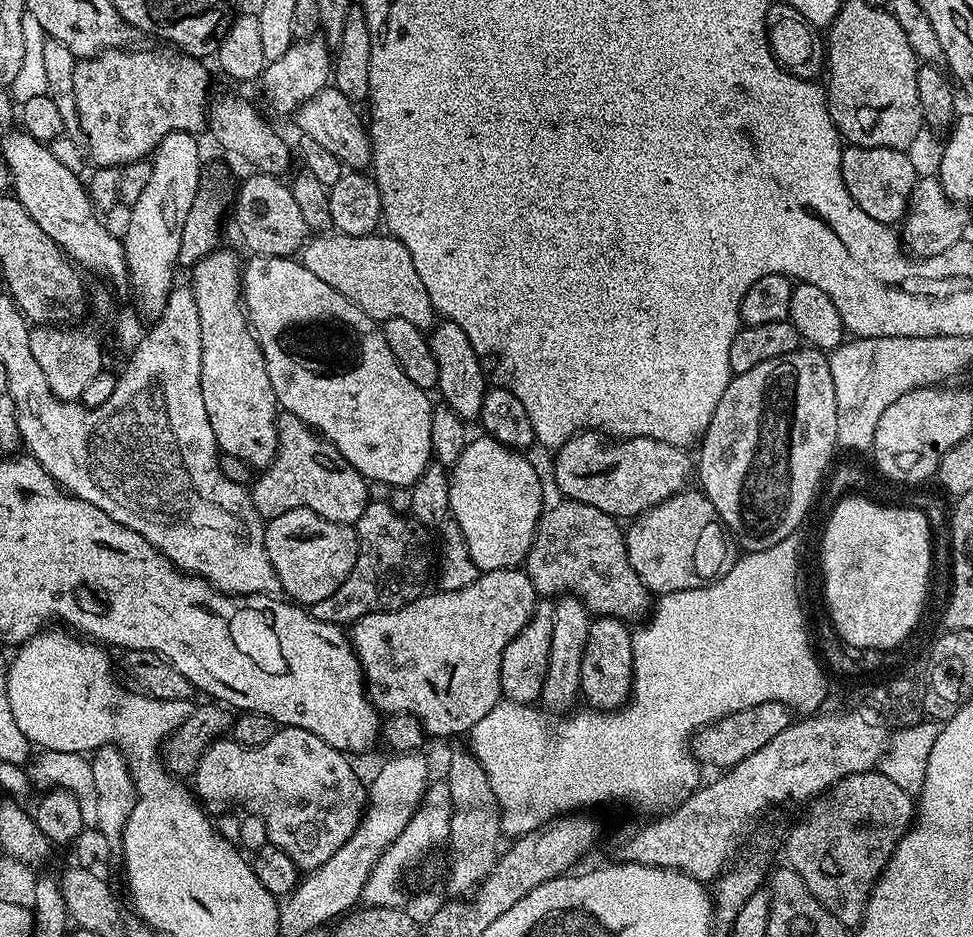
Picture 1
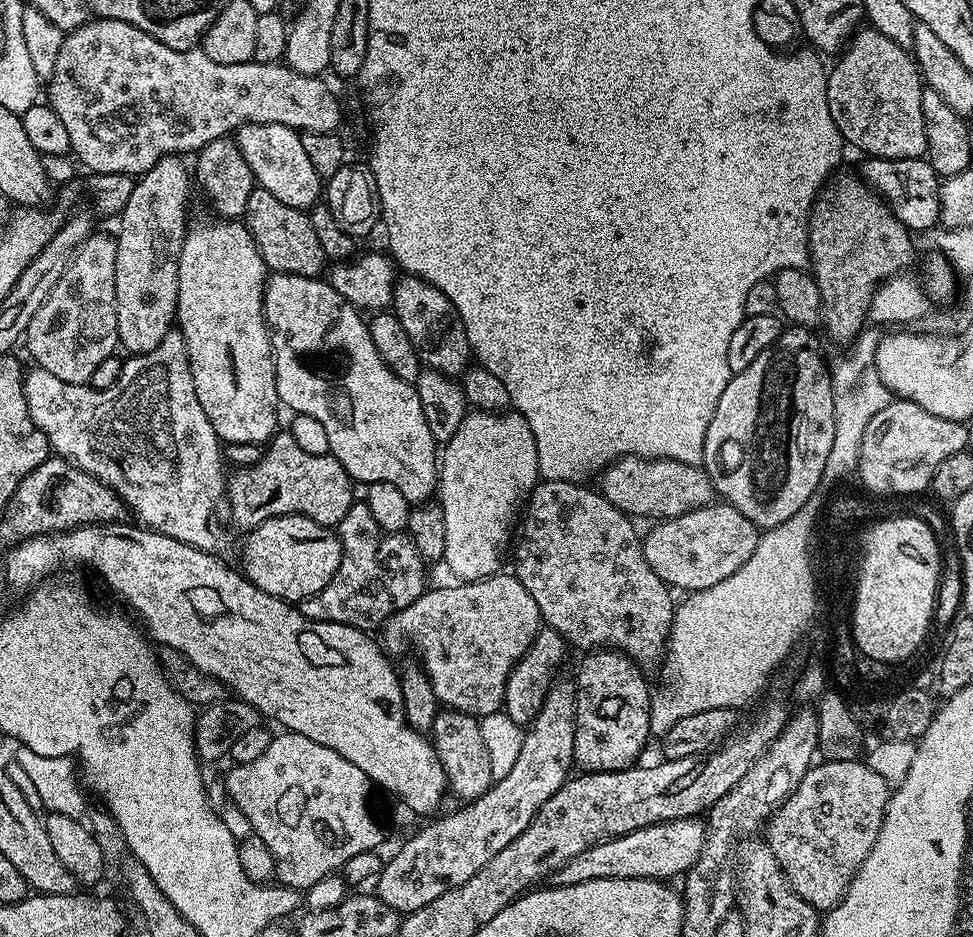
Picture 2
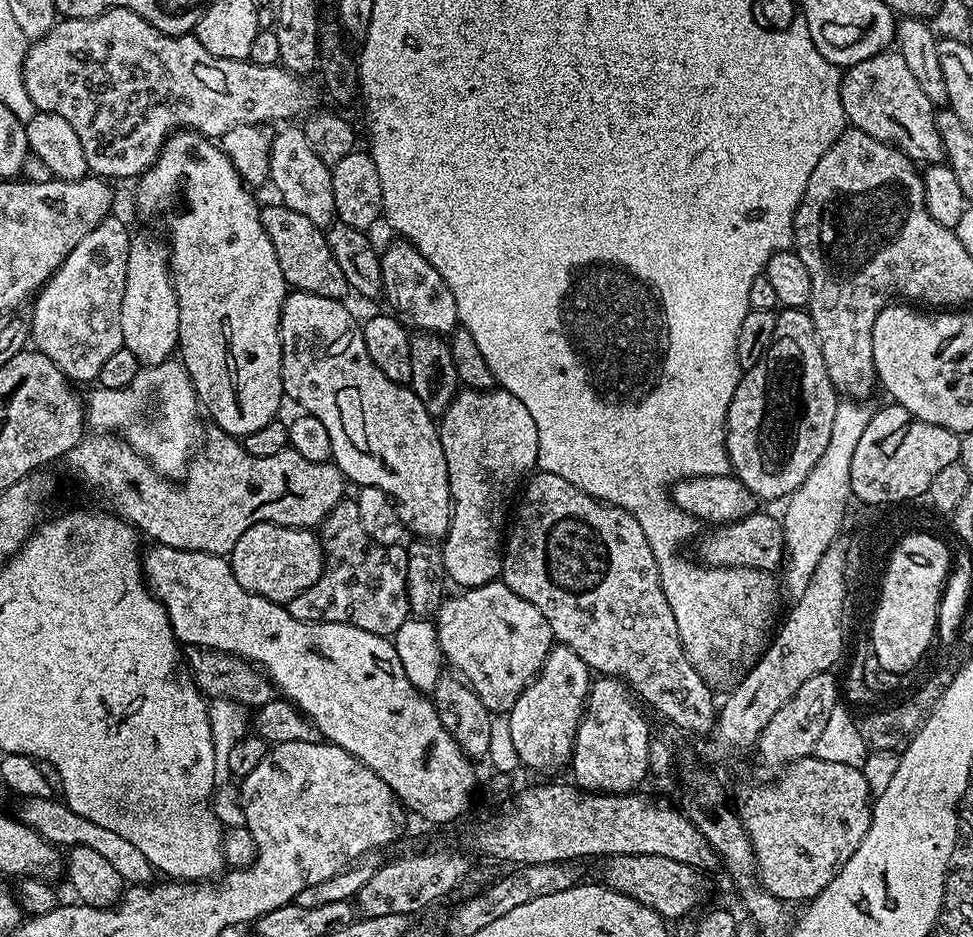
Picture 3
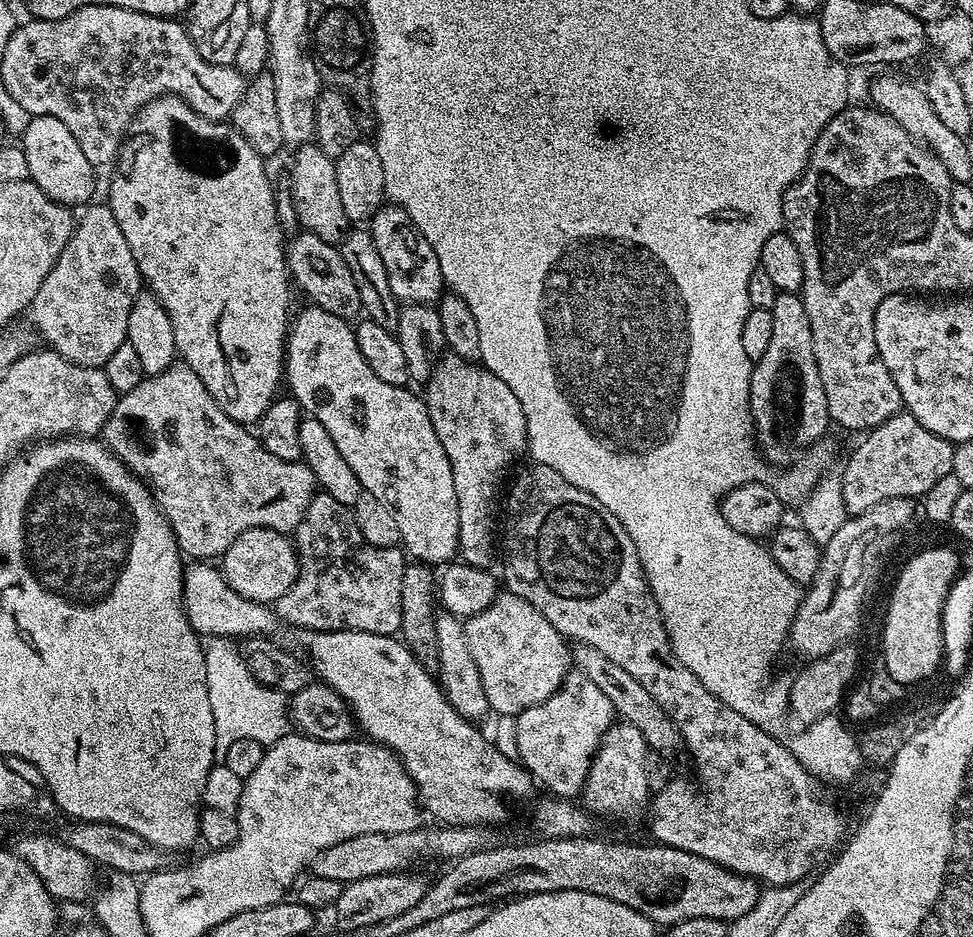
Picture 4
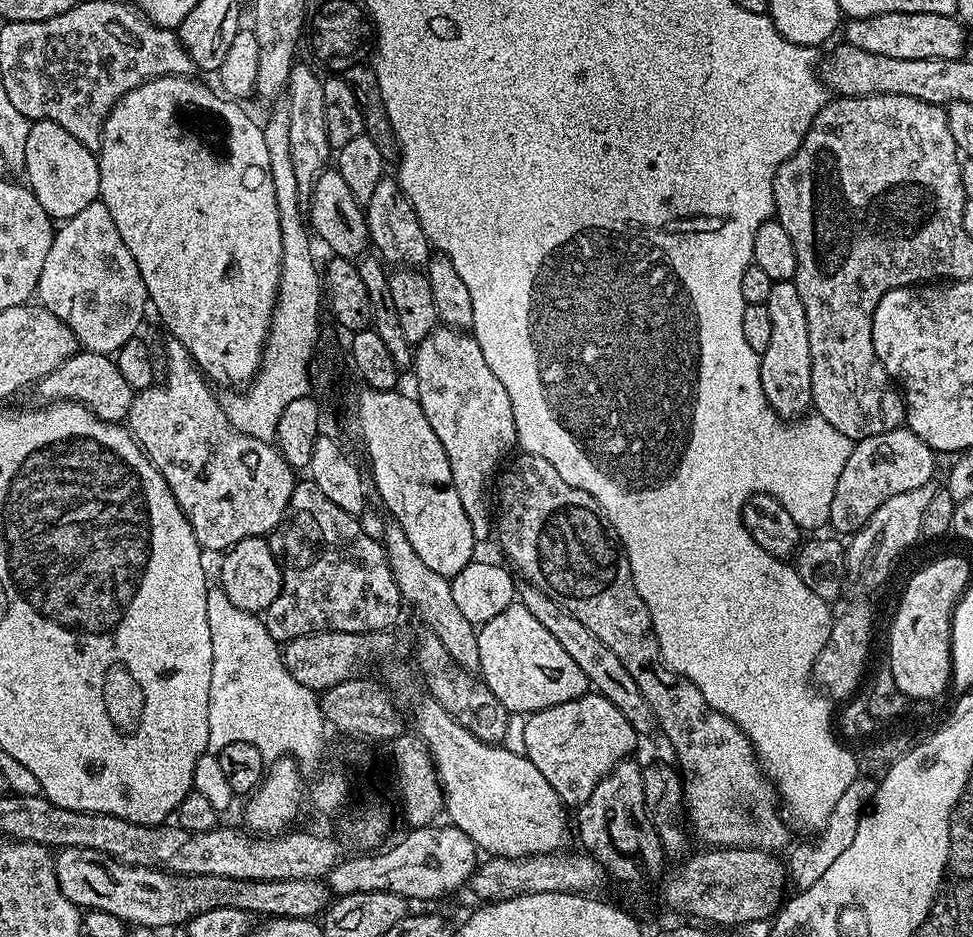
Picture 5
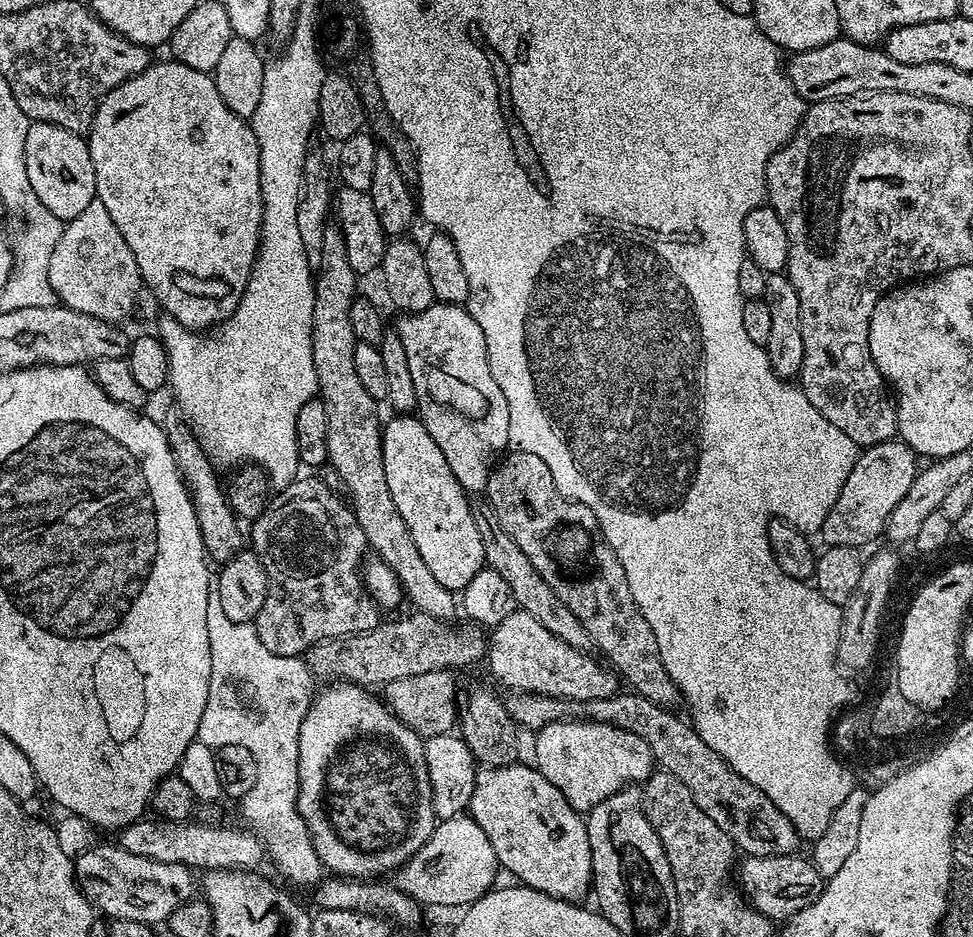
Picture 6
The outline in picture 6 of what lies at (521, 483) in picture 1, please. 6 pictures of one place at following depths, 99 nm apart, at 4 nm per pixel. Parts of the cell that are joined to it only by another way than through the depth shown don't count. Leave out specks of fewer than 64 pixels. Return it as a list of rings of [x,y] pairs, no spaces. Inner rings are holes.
[[[434,302],[426,310],[399,318],[394,330],[402,338],[402,350],[410,362],[418,419],[446,454],[446,462],[465,492],[483,493],[510,438],[510,410],[494,374],[490,374],[486,334],[467,307],[458,304]]]

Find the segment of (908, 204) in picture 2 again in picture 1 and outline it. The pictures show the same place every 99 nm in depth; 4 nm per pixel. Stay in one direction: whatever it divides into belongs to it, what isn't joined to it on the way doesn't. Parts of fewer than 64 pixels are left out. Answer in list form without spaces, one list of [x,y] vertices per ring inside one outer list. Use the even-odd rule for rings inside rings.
[[[848,144],[842,154],[842,182],[850,190],[850,198],[858,202],[874,222],[896,226],[903,221],[908,211],[908,199],[918,179],[916,164],[908,157],[907,151],[899,152],[893,148],[863,148]]]

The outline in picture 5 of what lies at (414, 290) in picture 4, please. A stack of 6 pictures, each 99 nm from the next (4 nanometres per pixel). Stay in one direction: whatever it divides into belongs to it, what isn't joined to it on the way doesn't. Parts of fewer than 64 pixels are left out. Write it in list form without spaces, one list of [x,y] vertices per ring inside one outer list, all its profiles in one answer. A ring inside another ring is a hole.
[[[385,178],[378,182],[374,194],[370,194],[366,202],[364,217],[368,223],[368,238],[371,247],[377,248],[375,251],[385,265],[407,266],[412,270],[427,265],[430,259],[430,245],[422,230],[422,222],[418,222],[418,214],[410,198],[406,198],[399,179]]]

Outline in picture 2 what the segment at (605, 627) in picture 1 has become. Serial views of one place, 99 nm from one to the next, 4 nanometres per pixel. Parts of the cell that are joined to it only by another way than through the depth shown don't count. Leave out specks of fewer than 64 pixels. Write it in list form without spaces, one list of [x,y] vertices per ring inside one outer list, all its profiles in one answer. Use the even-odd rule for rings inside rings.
[[[607,646],[597,647],[580,665],[576,668],[576,676],[574,675],[574,683],[576,685],[576,733],[574,734],[574,760],[575,763],[581,764],[581,769],[584,772],[617,772],[623,768],[633,767],[637,763],[636,760],[640,756],[640,751],[644,748],[644,743],[647,742],[648,736],[650,737],[650,710],[652,709],[652,698],[650,695],[650,687],[644,681],[641,665],[637,664],[630,656],[624,655],[619,650],[613,650]]]

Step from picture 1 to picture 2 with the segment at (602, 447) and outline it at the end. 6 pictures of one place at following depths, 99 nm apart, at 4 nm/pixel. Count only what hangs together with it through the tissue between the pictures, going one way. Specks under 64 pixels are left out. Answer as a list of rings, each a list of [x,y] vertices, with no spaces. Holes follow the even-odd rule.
[[[621,456],[599,473],[598,491],[618,510],[627,512],[629,517],[649,516],[649,521],[659,522],[670,516],[681,516],[713,503],[714,489],[703,467],[677,460],[650,460],[647,456]]]

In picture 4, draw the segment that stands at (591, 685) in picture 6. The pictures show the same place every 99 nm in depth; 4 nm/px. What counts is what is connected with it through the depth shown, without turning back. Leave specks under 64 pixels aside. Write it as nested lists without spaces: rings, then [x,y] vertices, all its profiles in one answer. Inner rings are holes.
[[[504,590],[499,593],[492,605],[487,606],[481,613],[474,614],[464,620],[466,642],[470,642],[470,654],[474,654],[474,662],[478,665],[478,674],[482,674],[482,690],[486,690],[489,709],[497,717],[514,716],[530,710],[538,702],[550,698],[562,686],[566,674],[570,670],[570,644],[560,631],[530,602],[518,598],[514,593]]]

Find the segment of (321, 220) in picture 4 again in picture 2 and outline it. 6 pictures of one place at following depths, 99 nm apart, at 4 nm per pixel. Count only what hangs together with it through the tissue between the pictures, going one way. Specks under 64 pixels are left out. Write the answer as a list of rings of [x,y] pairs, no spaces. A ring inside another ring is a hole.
[[[243,124],[236,129],[234,139],[259,187],[270,190],[270,194],[274,194],[278,202],[286,202],[286,206],[305,210],[316,207],[322,196],[322,178],[306,155],[297,129],[281,124]]]

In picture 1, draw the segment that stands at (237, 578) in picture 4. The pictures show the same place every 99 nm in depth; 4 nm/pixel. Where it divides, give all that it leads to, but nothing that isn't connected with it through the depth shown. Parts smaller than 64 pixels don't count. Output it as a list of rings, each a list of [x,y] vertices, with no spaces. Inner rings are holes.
[[[309,508],[286,510],[286,514],[271,517],[264,526],[264,545],[274,566],[276,583],[289,601],[311,606],[330,598],[354,570],[360,538],[350,524],[330,522]]]

